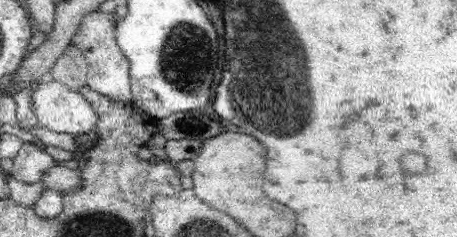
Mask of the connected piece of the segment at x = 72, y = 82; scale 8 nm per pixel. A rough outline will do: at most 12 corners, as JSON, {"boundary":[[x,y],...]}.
{"boundary":[[69,44],[51,69],[53,80],[80,91],[88,63]]}

